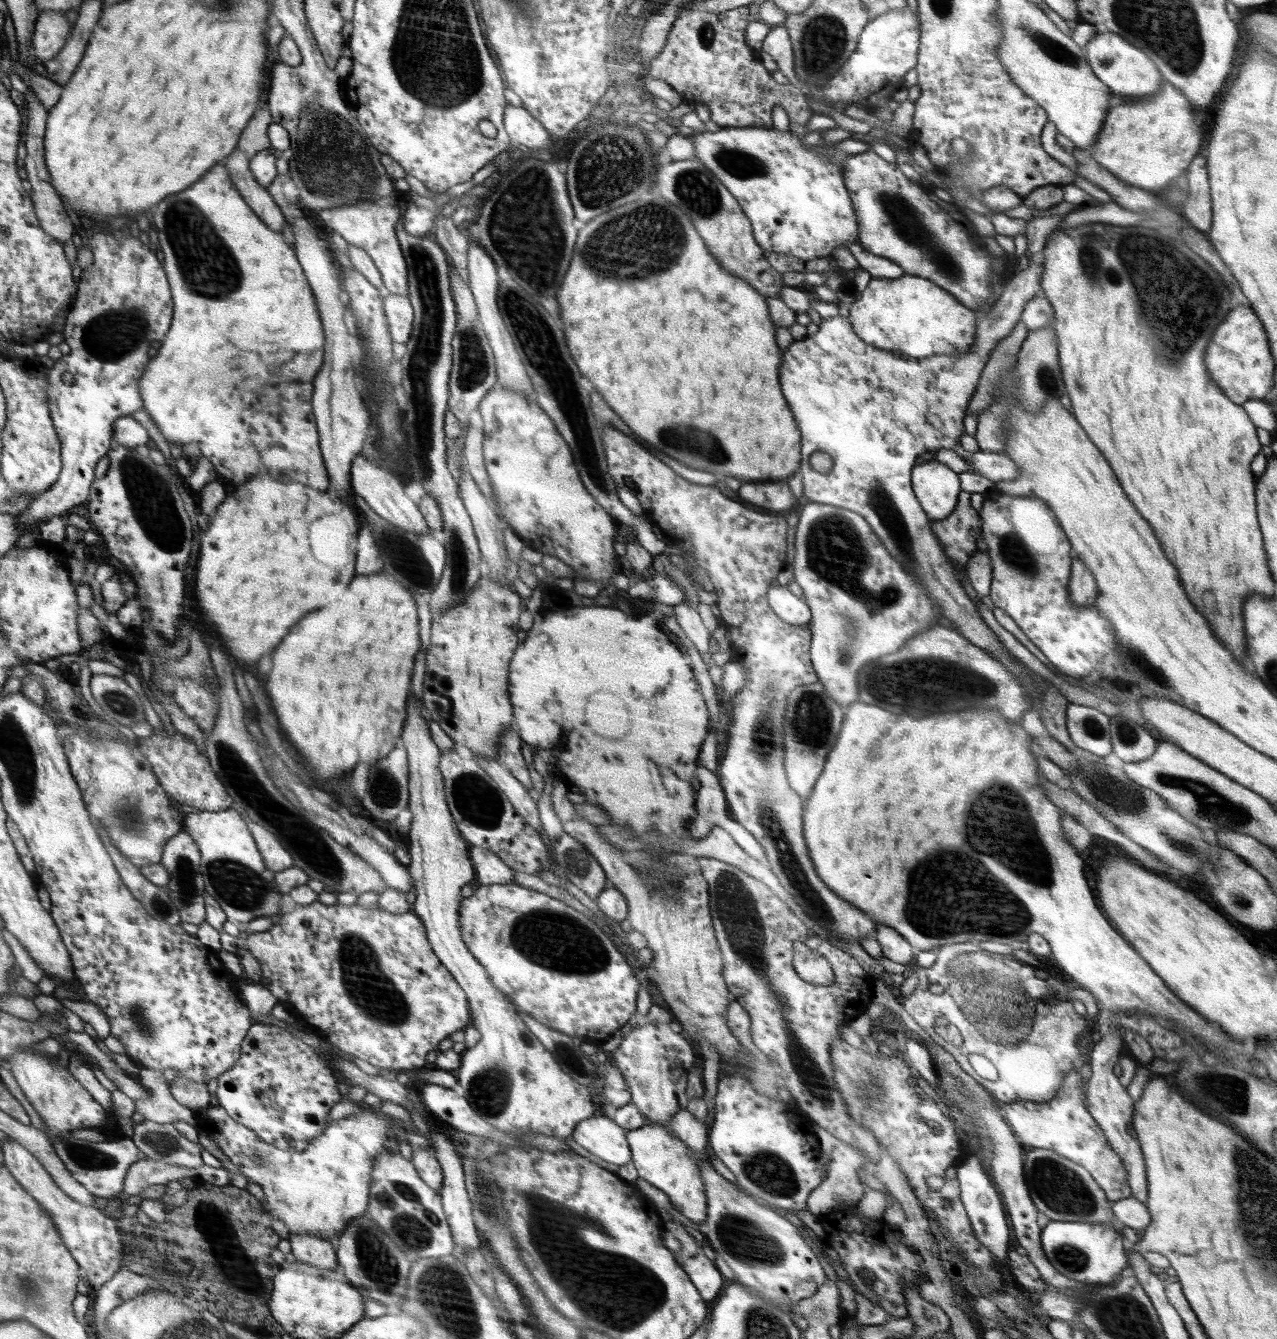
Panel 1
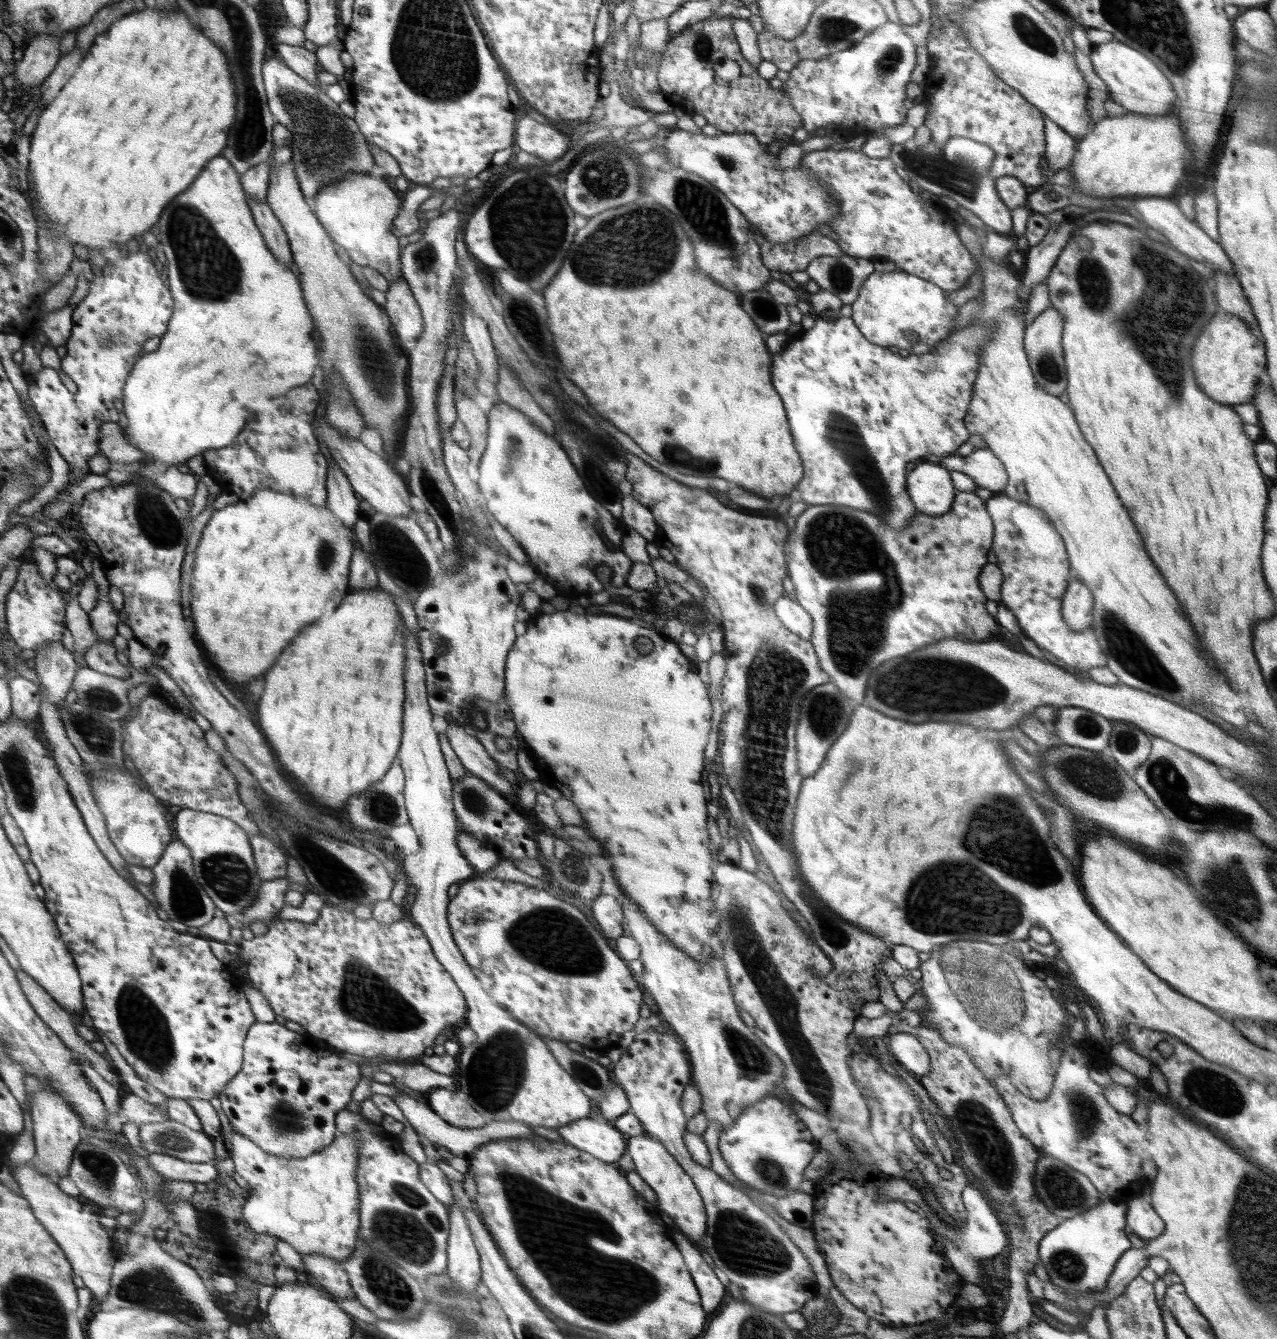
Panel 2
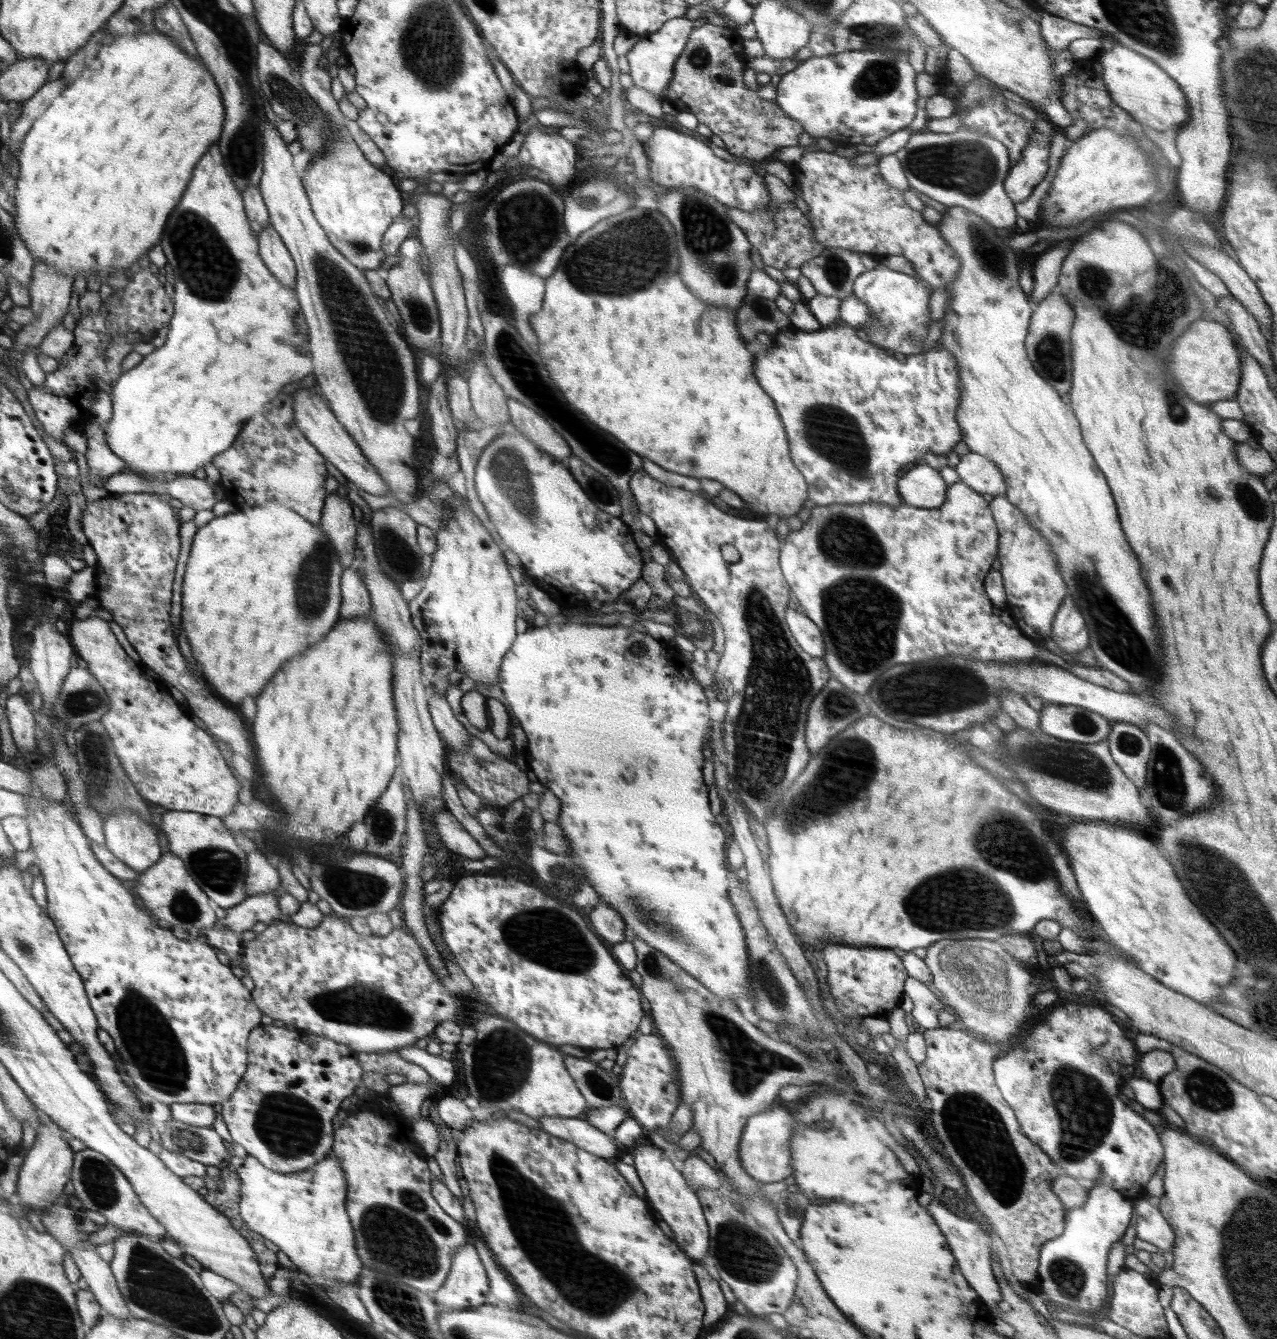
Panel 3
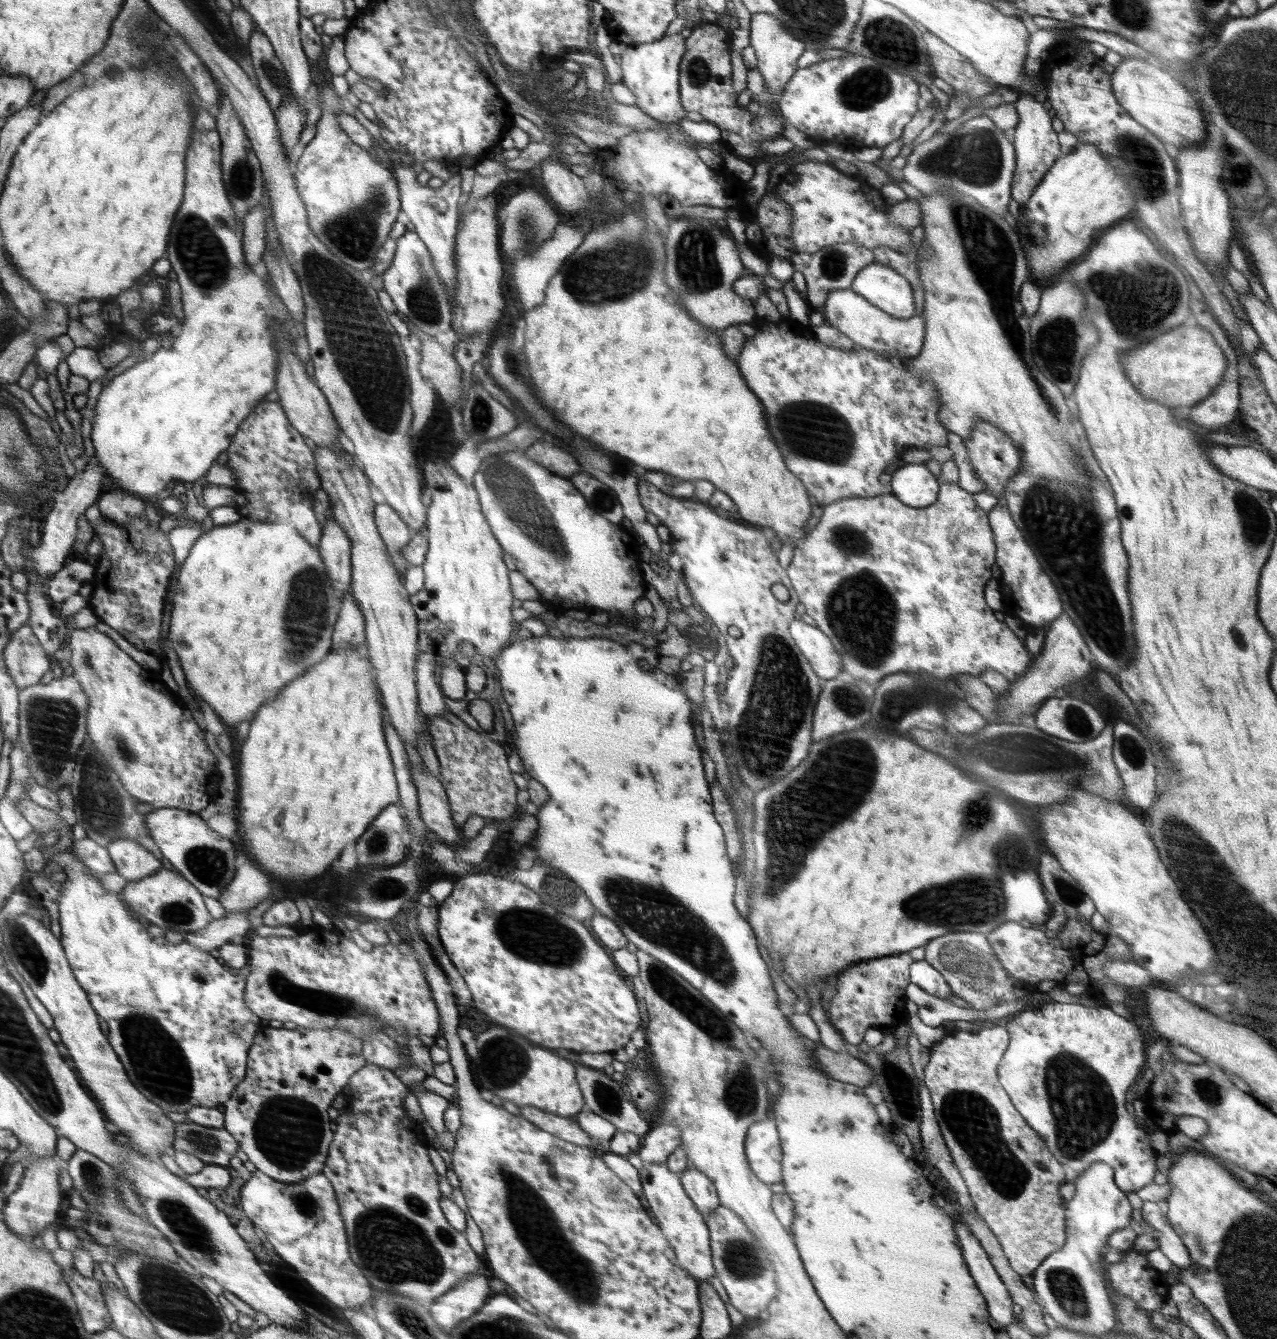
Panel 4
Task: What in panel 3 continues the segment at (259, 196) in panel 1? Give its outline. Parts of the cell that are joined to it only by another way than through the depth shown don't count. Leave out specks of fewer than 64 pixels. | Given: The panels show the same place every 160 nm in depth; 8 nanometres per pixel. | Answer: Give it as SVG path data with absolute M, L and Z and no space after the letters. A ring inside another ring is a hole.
M267 226L259 233L260 255L264 263L268 265L269 271L273 273L282 284L288 284L295 288L297 283L297 270L290 251L282 242L280 235L271 227Z

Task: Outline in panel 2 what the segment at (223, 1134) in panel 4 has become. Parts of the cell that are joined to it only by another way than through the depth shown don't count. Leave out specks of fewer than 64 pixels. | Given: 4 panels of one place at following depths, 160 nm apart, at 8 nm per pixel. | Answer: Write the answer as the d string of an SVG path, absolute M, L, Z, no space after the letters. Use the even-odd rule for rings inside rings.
M168 1119L166 1122L149 1122L141 1124L140 1129L140 1144L149 1155L166 1154L180 1160L188 1162L212 1162L215 1158L213 1141L208 1138L208 1135L200 1130L195 1131L189 1129L184 1124Z

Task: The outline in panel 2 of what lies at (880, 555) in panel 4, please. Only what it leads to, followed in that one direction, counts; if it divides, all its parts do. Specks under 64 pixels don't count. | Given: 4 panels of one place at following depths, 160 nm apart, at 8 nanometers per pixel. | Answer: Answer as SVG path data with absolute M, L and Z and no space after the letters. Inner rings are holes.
M957 491L952 503L952 508L941 515L927 515L917 512L902 532L892 530L890 526L883 523L877 516L871 515L859 509L839 505L808 505L808 508L796 518L796 528L789 532L786 546L784 546L784 557L786 557L787 575L790 577L796 590L798 604L810 614L813 620L813 631L810 642L813 644L814 652L817 654L820 668L830 676L831 681L838 687L842 694L848 698L862 702L866 692L866 682L872 672L876 671L882 663L896 658L896 656L909 655L911 652L923 646L936 644L945 638L957 638L958 640L970 642L986 642L987 640L1002 640L1003 636L998 629L996 619L986 611L987 598L982 593L979 585L979 574L982 567L987 564L988 552L992 550L993 520L987 511L985 501L976 495L975 491Z

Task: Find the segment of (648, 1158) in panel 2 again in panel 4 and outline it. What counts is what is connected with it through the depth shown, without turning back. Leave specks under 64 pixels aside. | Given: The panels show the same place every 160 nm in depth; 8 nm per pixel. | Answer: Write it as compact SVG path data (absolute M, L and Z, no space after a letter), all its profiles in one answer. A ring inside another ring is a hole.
M652 1163L644 1164L639 1170L639 1177L642 1181L643 1196L647 1198L654 1218L658 1220L658 1224L662 1224L662 1232L670 1236L670 1244L678 1248L678 1260L686 1264L690 1276L697 1281L708 1280L715 1276L707 1222L686 1194L681 1175L670 1172L666 1163Z

